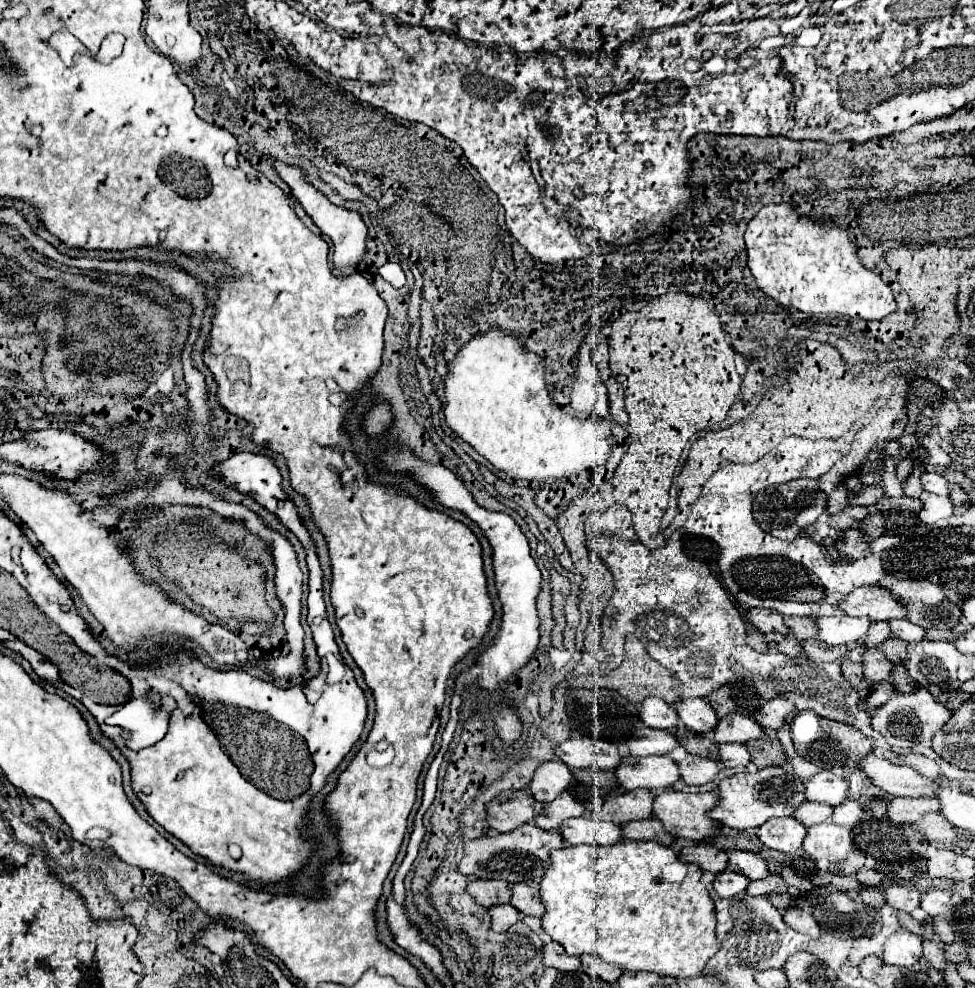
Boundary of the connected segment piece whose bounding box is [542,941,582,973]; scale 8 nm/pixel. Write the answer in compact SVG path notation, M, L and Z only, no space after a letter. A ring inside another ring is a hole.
M550 941L544 945L542 949L542 959L548 967L554 967L558 971L578 971L582 969L580 965L580 959L578 957L572 957L568 953L564 953L564 947L562 945L556 945L556 941Z

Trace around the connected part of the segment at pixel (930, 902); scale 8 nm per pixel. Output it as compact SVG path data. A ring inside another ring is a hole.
M932 889L932 891L928 891L928 893L922 895L920 907L922 907L930 917L944 915L944 913L948 913L948 911L952 909L950 893L948 893L948 891L940 891L940 889Z

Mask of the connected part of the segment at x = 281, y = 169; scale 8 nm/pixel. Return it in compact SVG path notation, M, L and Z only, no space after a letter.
M270 159L270 163L276 169L276 173L290 185L292 195L302 203L302 207L306 209L306 213L310 215L310 219L314 221L314 225L320 231L324 231L334 241L334 257L332 257L334 269L342 271L342 269L348 269L348 267L358 267L362 263L362 259L364 259L364 253L368 253L368 247L366 247L368 227L366 227L362 215L356 209L346 209L346 207L334 205L324 193L320 193L312 183L306 181L308 173L304 169L288 165L282 159Z

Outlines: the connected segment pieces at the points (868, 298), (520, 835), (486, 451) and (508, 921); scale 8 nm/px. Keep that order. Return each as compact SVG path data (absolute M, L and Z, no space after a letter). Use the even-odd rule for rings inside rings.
M772 203L762 207L748 223L746 233L746 251L748 251L748 267L758 283L758 287L772 299L776 299L782 307L794 307L808 315L848 315L860 319L882 319L888 313L896 311L896 301L890 287L882 281L882 277L862 265L858 257L856 243L844 235L844 239L826 239L826 233L812 217L800 213L790 203Z
M526 823L510 833L486 835L476 841L468 841L464 847L464 859L460 863L460 871L464 875L472 875L478 879L504 879L508 883L520 883L526 879L538 881L544 877L544 867L548 867L550 851L562 849L564 839L558 831L544 831L534 823Z
M490 331L486 335L476 335L472 341L468 341L464 345L464 349L456 355L454 363L450 365L450 371L446 375L446 405L444 405L444 415L446 415L446 425L458 435L462 437L466 443L470 443L482 457L486 457L498 471L504 471L508 477L512 477L514 481L528 481L530 485L540 485L540 483L548 483L548 481L564 481L564 479L570 479L570 477L576 477L580 475L582 471L592 475L594 467L600 467L604 465L610 455L612 455L612 445L606 441L606 437L602 437L594 427L584 427L584 421L576 419L576 417L570 417L566 413L562 413L560 409L554 407L552 399L548 397L548 391L544 387L544 363L542 363L542 357L534 355L534 353L528 353L524 351L522 343L518 337L510 335L510 333L504 333L504 331Z
M498 905L498 907L492 907L490 909L490 915L492 915L492 929L496 931L508 931L520 917L520 911L514 907L514 905Z

